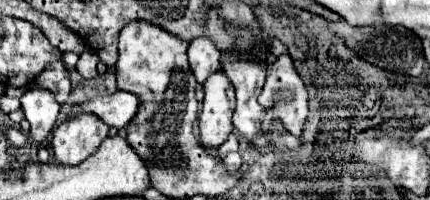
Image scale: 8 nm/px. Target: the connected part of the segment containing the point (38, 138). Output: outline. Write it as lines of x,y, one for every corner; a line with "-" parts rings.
31,86
21,96
21,108
31,124
29,136
35,142
43,142
57,122
61,108
59,102
55,102
55,96
49,90
43,90
41,86

